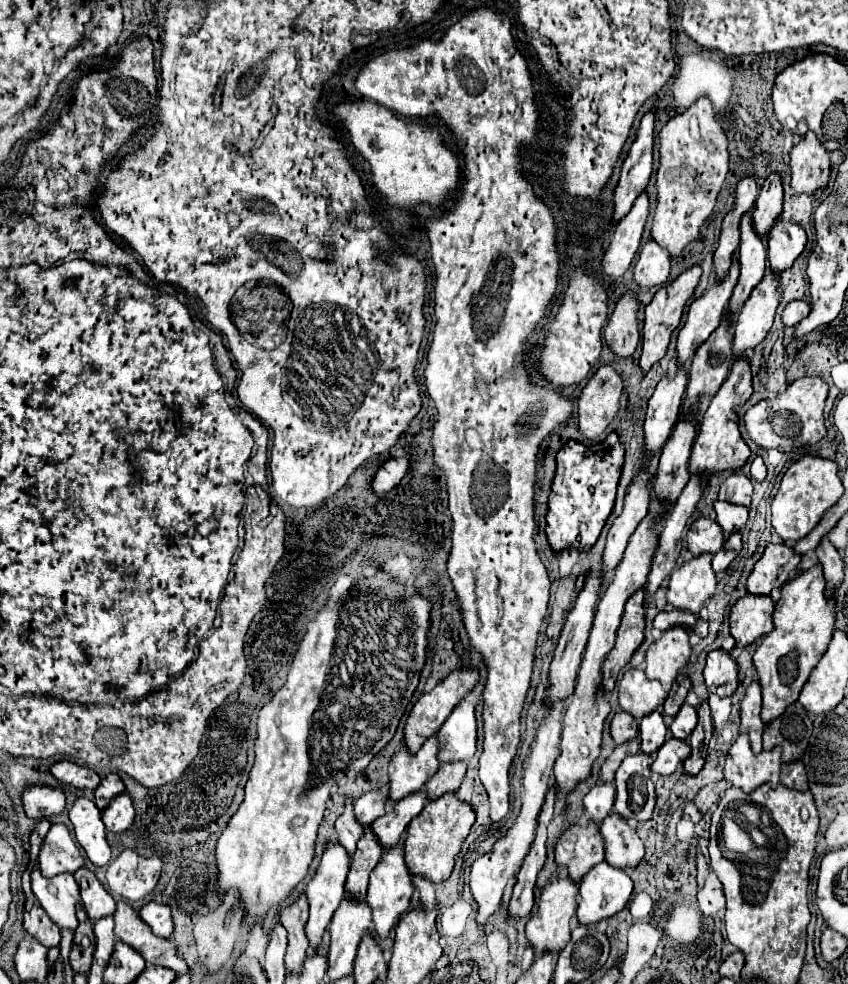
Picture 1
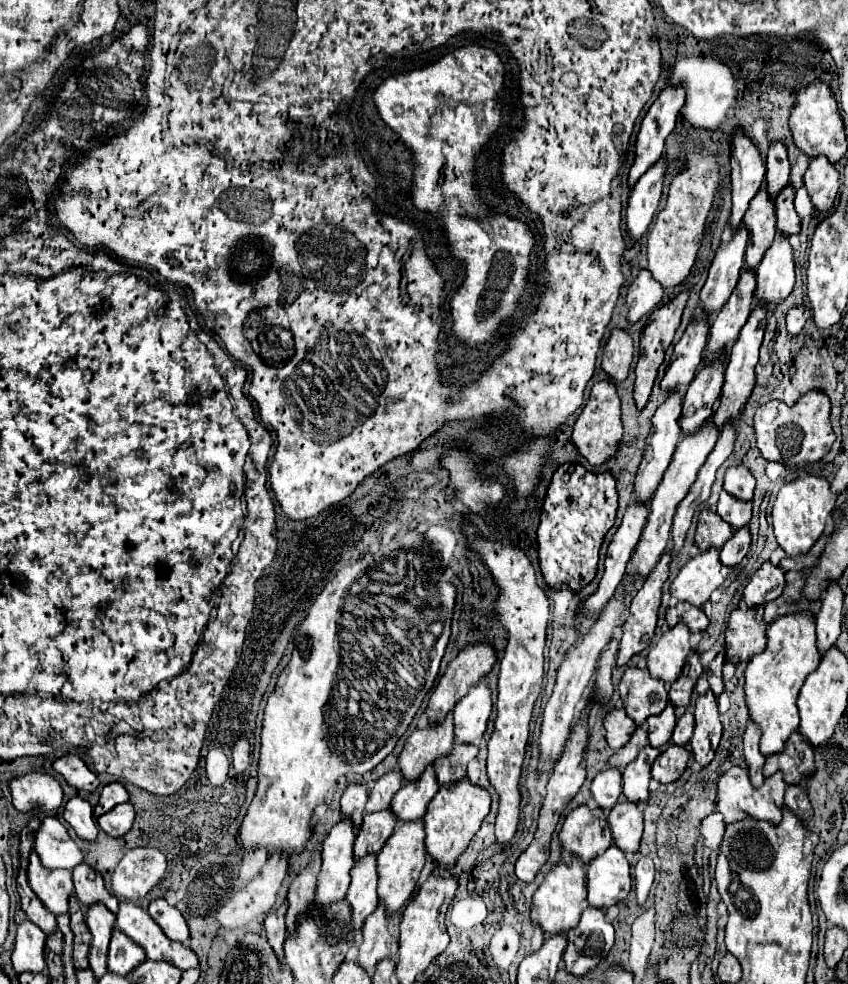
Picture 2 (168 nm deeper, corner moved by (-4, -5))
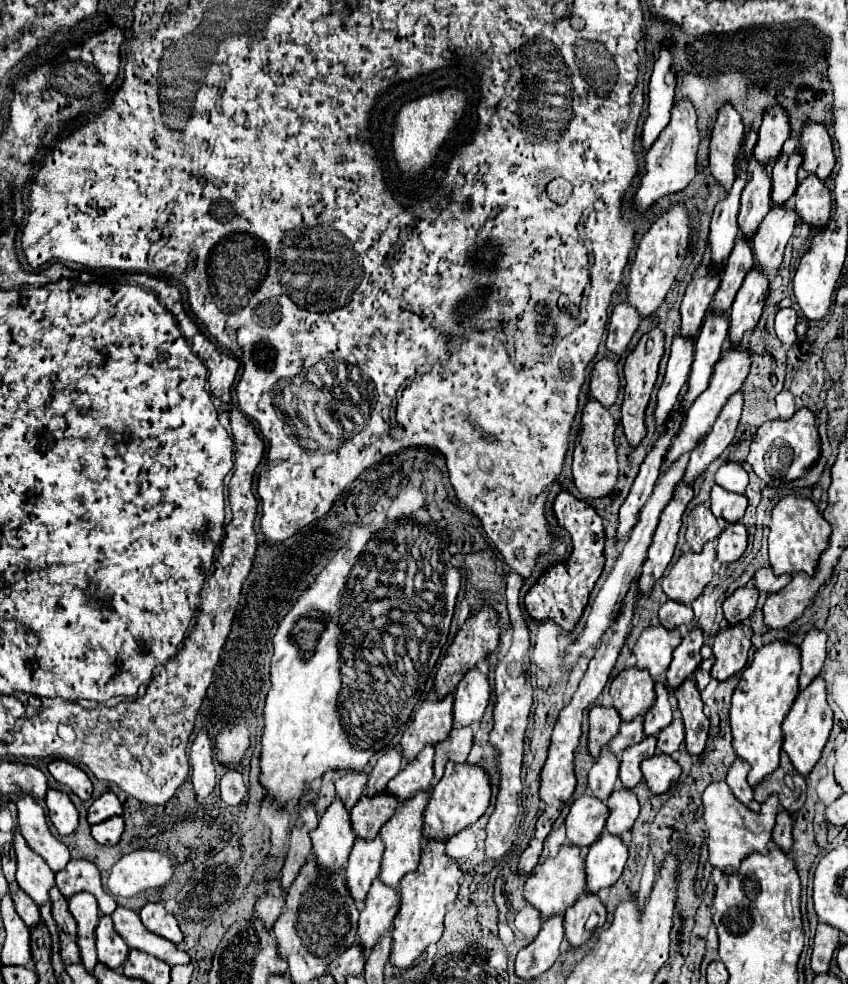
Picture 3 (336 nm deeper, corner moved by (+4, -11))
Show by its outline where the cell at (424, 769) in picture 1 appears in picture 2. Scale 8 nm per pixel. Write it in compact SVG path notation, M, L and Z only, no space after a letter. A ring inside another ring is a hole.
M452 713L444 721L414 729L404 743L404 751L398 757L400 771L406 781L416 781L426 765L434 763L436 757L450 753L454 747L454 725Z

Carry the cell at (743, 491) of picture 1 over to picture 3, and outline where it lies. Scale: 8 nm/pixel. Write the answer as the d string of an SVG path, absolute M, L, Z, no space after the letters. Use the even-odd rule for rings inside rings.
M726 463L716 471L716 483L732 493L744 493L748 485L748 473L740 463Z

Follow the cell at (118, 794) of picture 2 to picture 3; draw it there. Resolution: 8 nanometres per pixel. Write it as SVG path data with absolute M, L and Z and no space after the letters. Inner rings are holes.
M112 791L102 793L90 807L88 807L88 823L100 823L104 819L110 819L114 815L122 815L122 803Z

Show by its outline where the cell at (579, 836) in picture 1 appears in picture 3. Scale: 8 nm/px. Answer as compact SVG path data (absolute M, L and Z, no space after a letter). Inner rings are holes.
M588 795L574 799L566 817L568 841L576 847L590 847L600 837L606 817L608 807L602 801L592 799Z

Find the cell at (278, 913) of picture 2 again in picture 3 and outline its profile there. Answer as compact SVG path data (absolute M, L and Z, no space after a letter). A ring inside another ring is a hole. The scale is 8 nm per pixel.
M278 881L270 883L270 893L256 903L256 917L264 923L266 929L272 929L276 919L284 909L284 891Z

